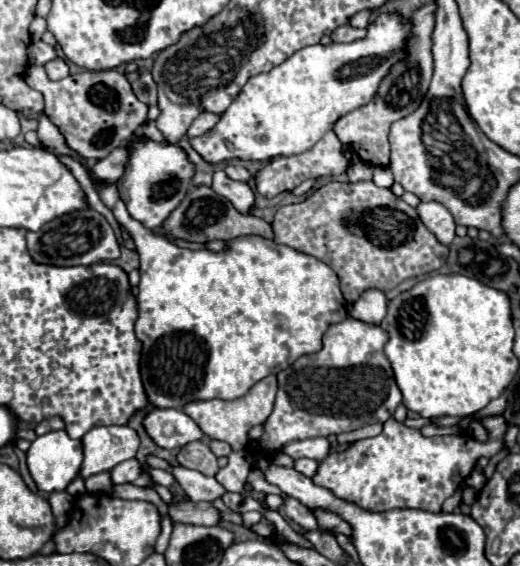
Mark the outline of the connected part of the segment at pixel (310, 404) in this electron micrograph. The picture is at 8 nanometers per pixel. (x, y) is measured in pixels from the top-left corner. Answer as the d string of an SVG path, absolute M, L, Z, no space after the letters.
M352 316L332 324L324 334L324 346L316 354L298 358L292 366L278 372L278 394L272 414L262 424L264 434L250 452L276 456L288 442L314 436L352 432L394 416L402 394L382 348L388 334L380 326L360 322Z

